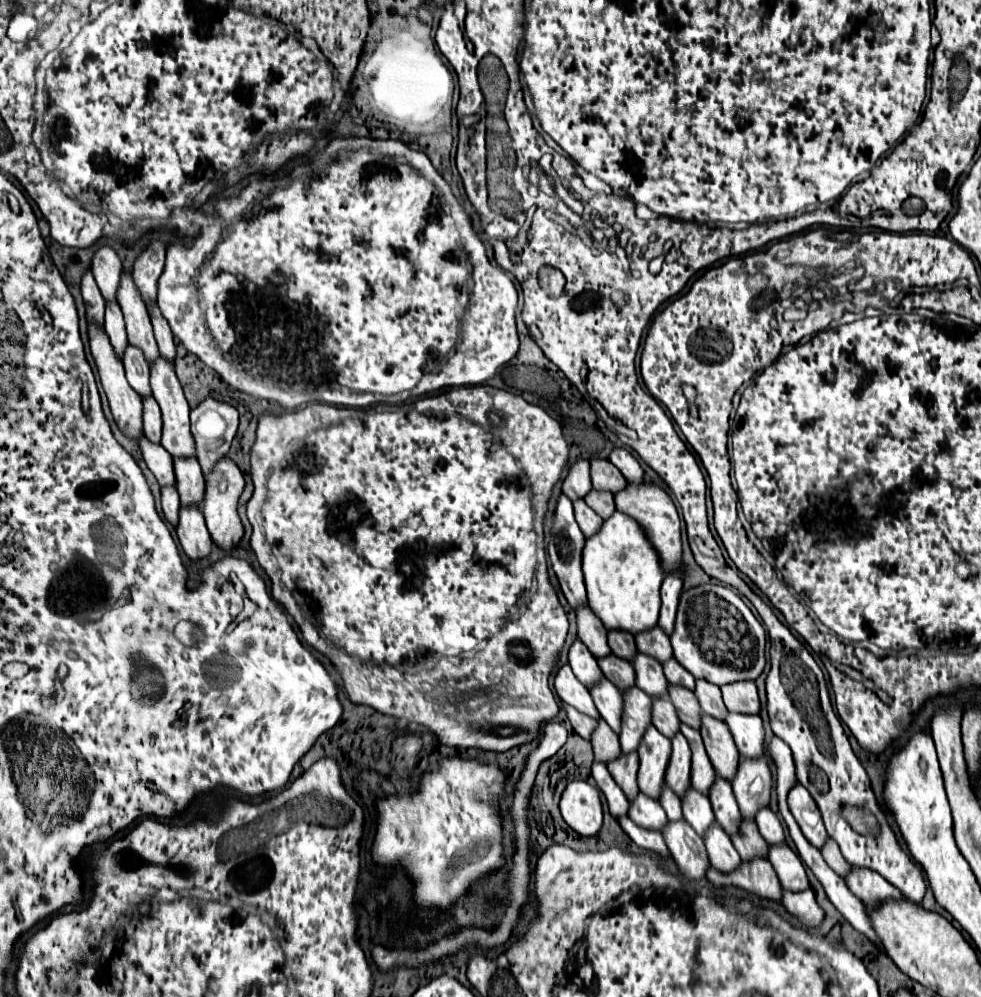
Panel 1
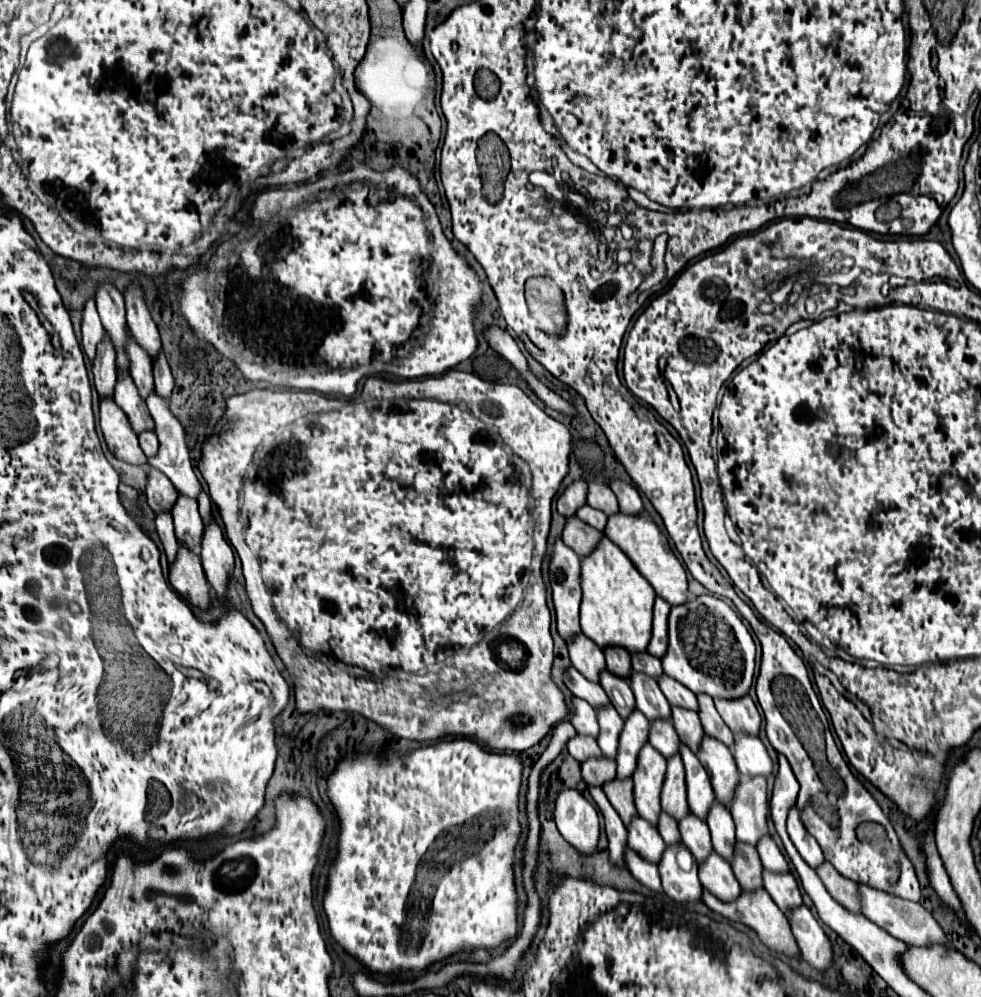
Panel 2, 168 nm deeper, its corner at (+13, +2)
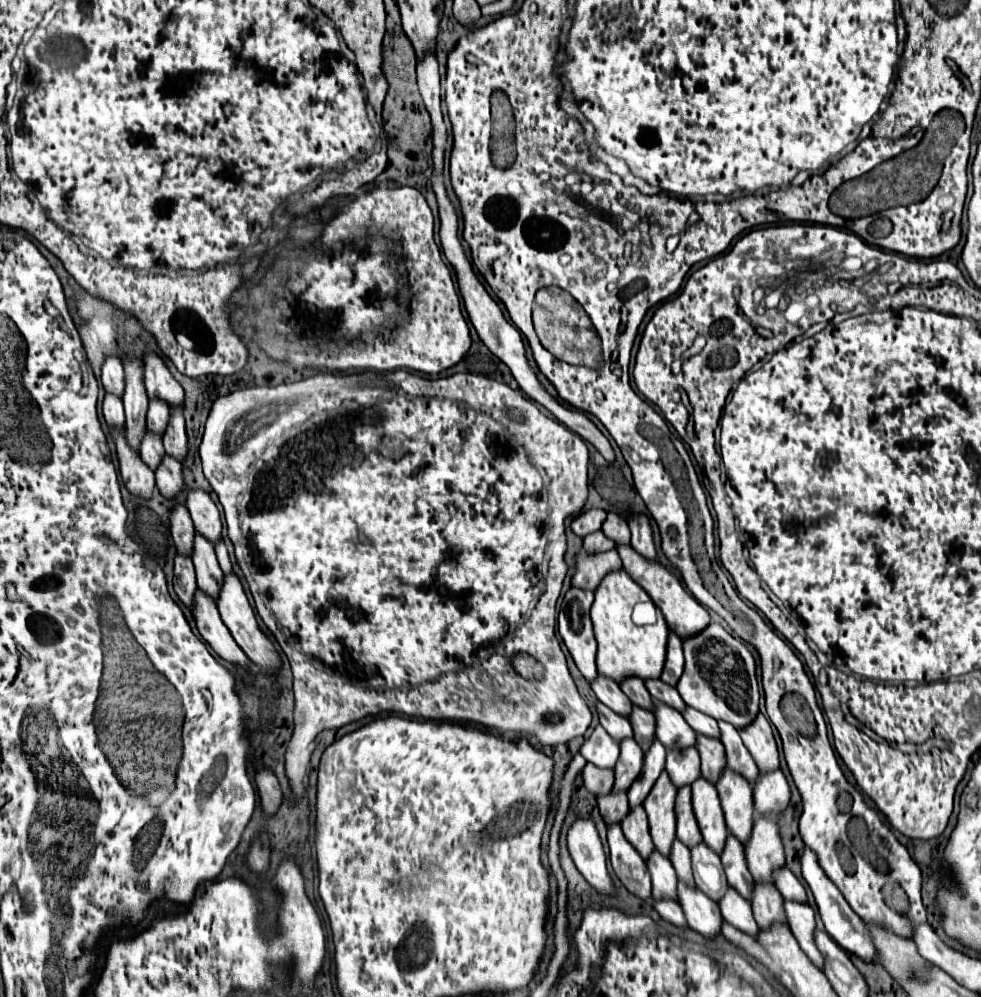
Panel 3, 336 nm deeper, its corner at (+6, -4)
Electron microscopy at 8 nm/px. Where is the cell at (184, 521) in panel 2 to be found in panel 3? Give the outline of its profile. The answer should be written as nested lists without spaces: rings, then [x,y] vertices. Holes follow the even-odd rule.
[[[196,533],[196,539],[194,539],[192,561],[194,561],[194,567],[196,567],[198,587],[202,591],[206,591],[210,597],[216,599],[224,573],[222,573],[218,559],[214,555],[214,545],[210,545],[210,541],[202,539],[202,535],[198,535],[198,533]]]

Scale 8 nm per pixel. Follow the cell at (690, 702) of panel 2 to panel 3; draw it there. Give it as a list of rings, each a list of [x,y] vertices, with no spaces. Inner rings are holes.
[[[686,707],[686,711],[682,711],[682,717],[686,719],[686,723],[688,723],[696,733],[710,735],[710,737],[720,737],[718,723],[716,723],[716,719],[712,719],[710,715],[704,715],[704,713],[700,713],[698,709]]]

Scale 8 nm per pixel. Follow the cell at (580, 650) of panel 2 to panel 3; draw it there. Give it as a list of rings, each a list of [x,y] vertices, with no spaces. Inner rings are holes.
[[[598,675],[598,677],[590,683],[590,687],[592,687],[592,691],[596,693],[596,697],[598,697],[606,707],[610,707],[612,711],[616,711],[616,713],[620,713],[620,715],[624,715],[624,717],[630,713],[632,703],[630,703],[630,699],[622,693],[620,685],[614,683],[614,679],[606,679],[604,675]]]

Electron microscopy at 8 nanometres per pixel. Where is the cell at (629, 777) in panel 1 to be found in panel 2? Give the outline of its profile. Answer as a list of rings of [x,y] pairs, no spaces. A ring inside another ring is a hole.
[[[631,779],[609,781],[607,785],[603,785],[603,791],[605,791],[607,799],[611,801],[613,809],[619,813],[621,821],[625,825],[629,825],[631,819],[637,817],[637,809],[635,809],[635,803],[633,803],[633,781]]]

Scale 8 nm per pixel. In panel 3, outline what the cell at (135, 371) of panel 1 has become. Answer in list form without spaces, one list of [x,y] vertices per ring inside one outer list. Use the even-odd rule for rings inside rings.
[[[144,431],[144,437],[142,437],[142,443],[140,443],[140,457],[142,461],[156,469],[158,467],[158,461],[162,461],[162,455],[164,455],[164,447],[162,447],[162,435],[154,435],[152,431]]]

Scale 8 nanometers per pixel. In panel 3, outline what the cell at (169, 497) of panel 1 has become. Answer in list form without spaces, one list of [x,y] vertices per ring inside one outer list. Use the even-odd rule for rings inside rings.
[[[176,553],[176,559],[174,559],[174,591],[186,607],[190,607],[194,601],[194,589],[198,589],[198,587],[196,587],[196,575],[194,575],[192,559],[188,555]]]

